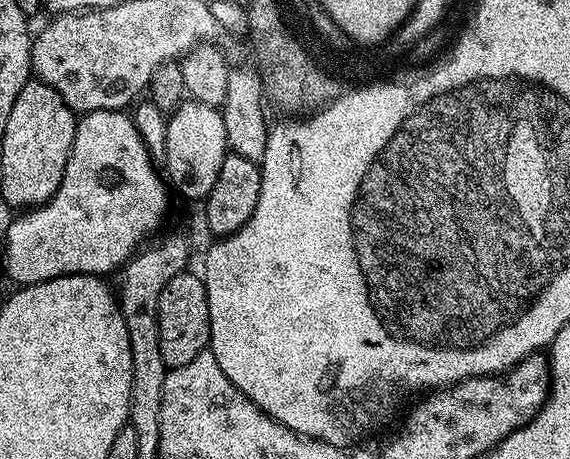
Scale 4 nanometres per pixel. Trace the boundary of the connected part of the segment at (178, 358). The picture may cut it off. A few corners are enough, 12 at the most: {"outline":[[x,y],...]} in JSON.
{"outline":[[185,272],[158,296],[158,340],[169,368],[212,341],[204,280]]}

